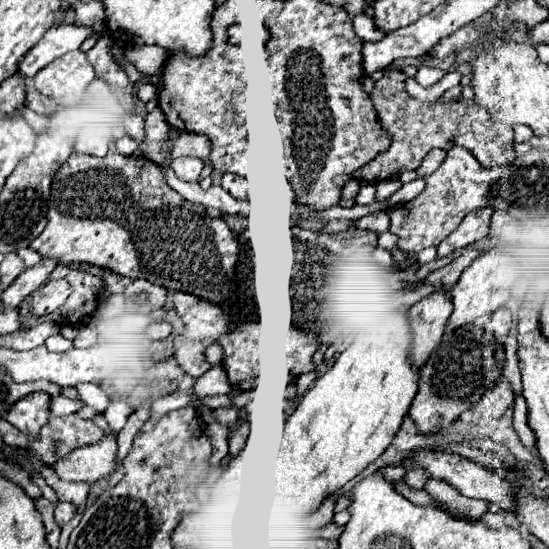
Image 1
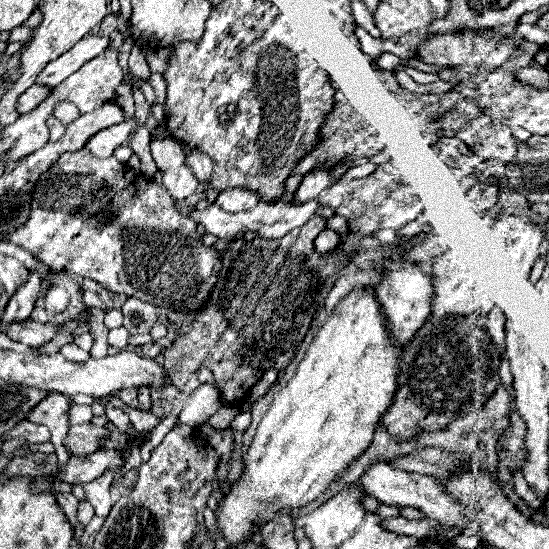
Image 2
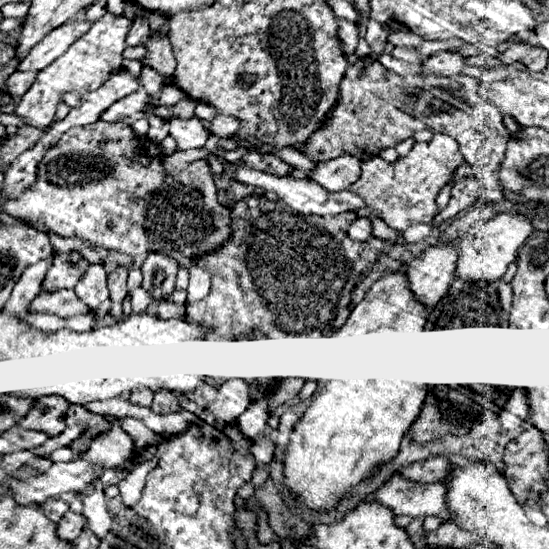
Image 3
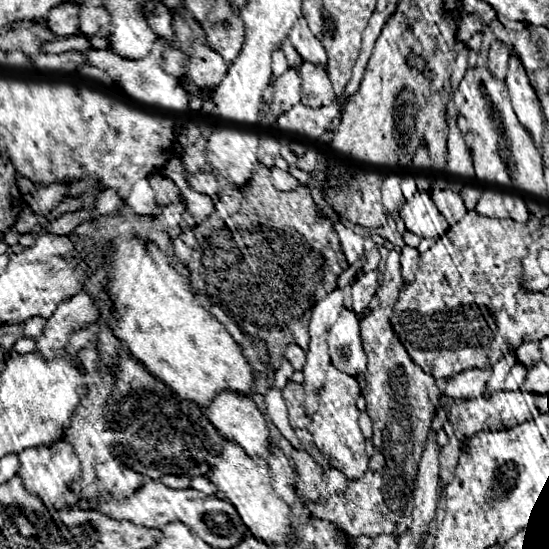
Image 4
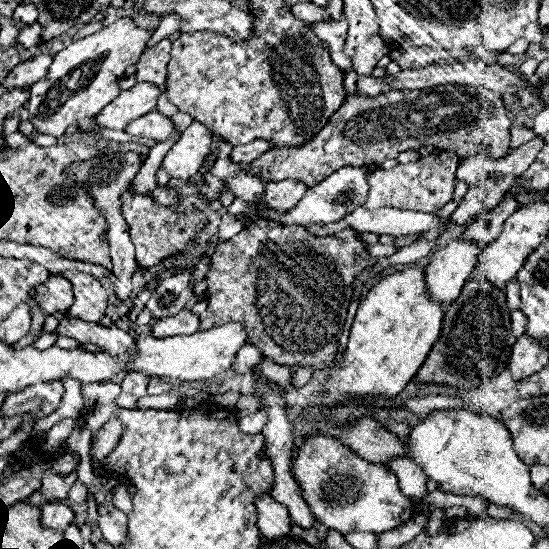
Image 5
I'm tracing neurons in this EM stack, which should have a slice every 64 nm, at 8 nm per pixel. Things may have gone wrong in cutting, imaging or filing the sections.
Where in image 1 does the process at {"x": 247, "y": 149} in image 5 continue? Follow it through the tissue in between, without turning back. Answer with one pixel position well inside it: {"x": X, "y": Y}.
{"x": 197, "y": 145}

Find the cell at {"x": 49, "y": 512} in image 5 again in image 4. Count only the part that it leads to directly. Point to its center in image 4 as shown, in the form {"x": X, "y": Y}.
{"x": 61, "y": 20}

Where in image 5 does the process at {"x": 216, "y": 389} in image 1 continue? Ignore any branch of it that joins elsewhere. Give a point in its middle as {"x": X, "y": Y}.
{"x": 246, "y": 358}

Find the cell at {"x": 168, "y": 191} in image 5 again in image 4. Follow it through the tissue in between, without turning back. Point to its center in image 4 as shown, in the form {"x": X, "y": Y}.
{"x": 390, "y": 189}

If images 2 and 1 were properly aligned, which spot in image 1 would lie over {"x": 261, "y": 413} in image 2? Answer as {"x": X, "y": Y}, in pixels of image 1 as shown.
{"x": 303, "y": 394}

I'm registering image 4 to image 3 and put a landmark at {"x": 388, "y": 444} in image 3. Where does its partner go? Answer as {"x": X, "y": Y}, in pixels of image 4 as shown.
{"x": 114, "y": 323}

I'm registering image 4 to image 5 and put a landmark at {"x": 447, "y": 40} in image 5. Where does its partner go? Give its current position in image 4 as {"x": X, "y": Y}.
{"x": 454, "y": 501}

